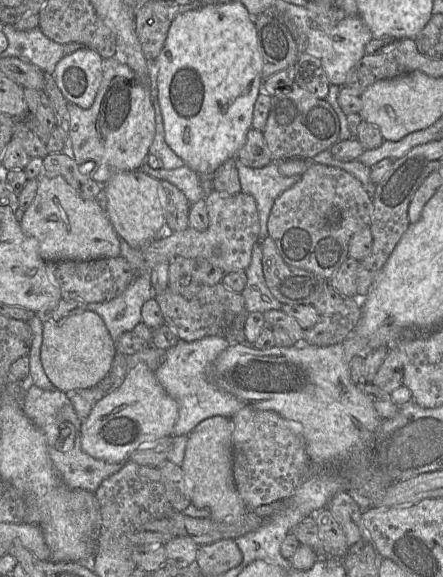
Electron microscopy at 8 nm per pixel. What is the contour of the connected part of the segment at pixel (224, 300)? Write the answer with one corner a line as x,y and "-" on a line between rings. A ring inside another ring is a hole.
222,283
202,288
194,297
187,299
167,288
155,294
164,317
165,325
173,330
180,340
192,342
208,336
225,338
230,344
245,343
245,323
249,314
241,293
226,288

